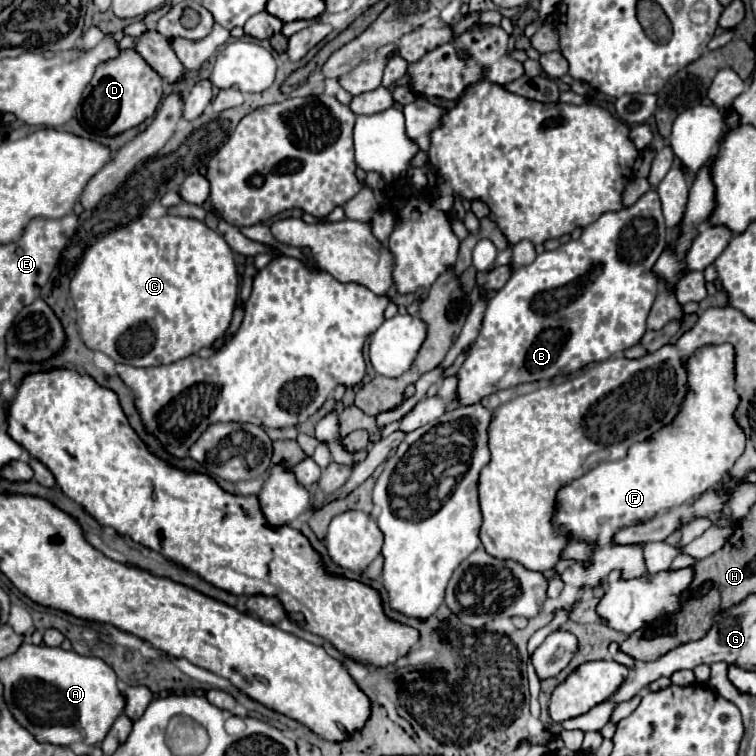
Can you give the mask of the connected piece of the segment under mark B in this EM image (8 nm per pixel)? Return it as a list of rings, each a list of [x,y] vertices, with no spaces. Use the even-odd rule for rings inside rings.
[[[649,190],[647,194],[643,194],[633,206],[623,208],[619,212],[605,212],[599,216],[599,220],[595,220],[593,224],[589,224],[583,234],[579,236],[579,240],[571,240],[567,244],[561,244],[557,250],[551,252],[543,252],[535,258],[535,262],[517,268],[511,278],[507,280],[507,284],[489,300],[485,318],[483,318],[483,326],[481,332],[477,336],[477,340],[473,342],[467,360],[463,362],[463,366],[459,368],[459,388],[457,388],[457,398],[461,400],[461,404],[475,404],[481,402],[483,396],[489,396],[493,392],[505,390],[505,388],[513,388],[517,384],[533,384],[533,382],[541,382],[541,380],[551,380],[551,378],[567,378],[571,374],[575,374],[579,368],[583,368],[589,362],[601,362],[607,360],[611,356],[617,356],[621,352],[625,352],[627,348],[639,344],[641,336],[645,334],[647,326],[647,314],[651,310],[651,304],[657,296],[657,278],[651,272],[657,256],[663,252],[667,244],[667,228],[665,228],[665,220],[663,220],[663,212],[661,212],[661,200],[659,194],[655,190]]]

